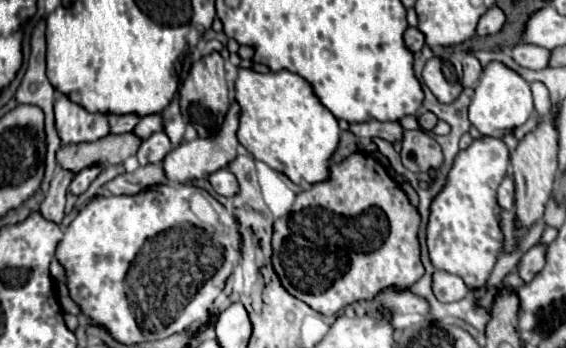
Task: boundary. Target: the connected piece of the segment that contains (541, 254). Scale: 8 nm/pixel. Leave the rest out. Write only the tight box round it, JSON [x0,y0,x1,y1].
[517,245,547,281]

